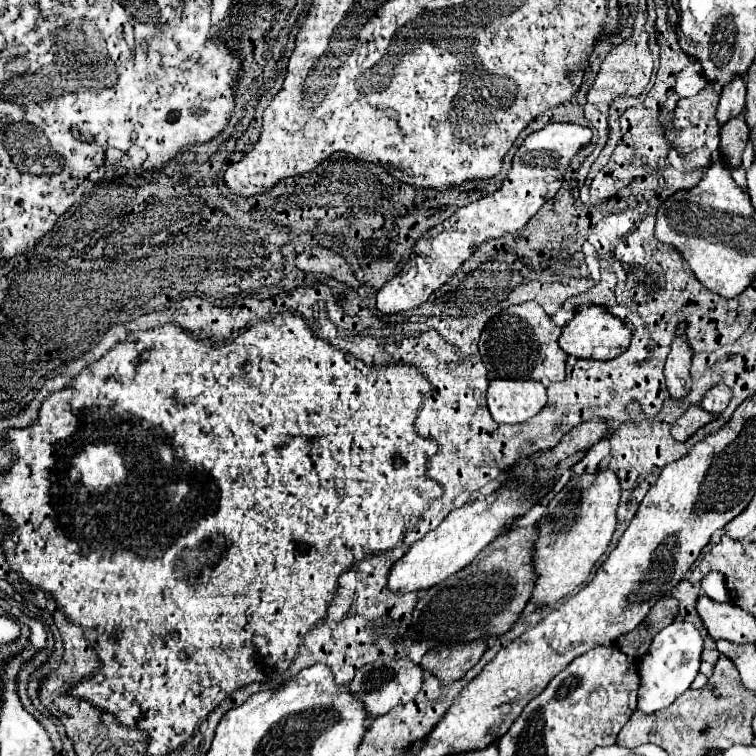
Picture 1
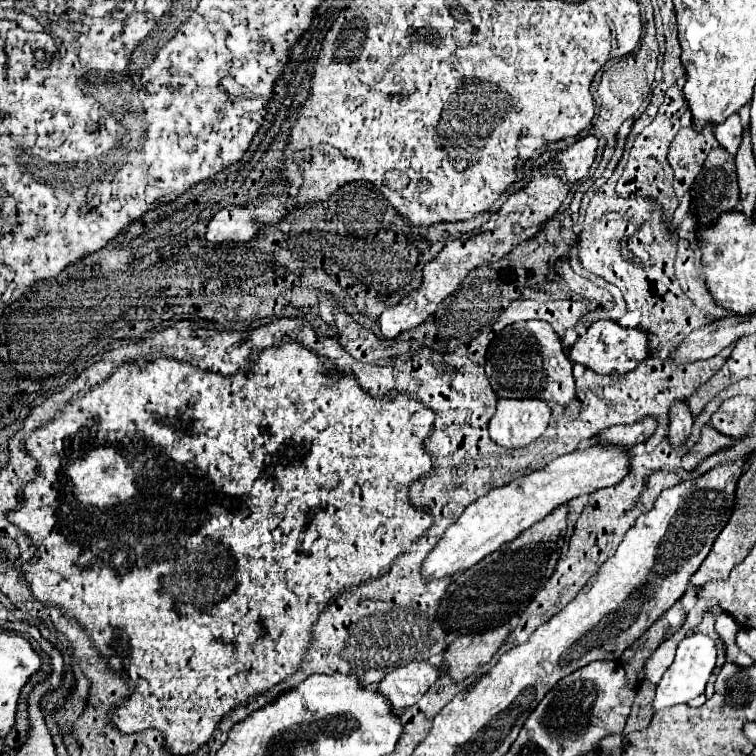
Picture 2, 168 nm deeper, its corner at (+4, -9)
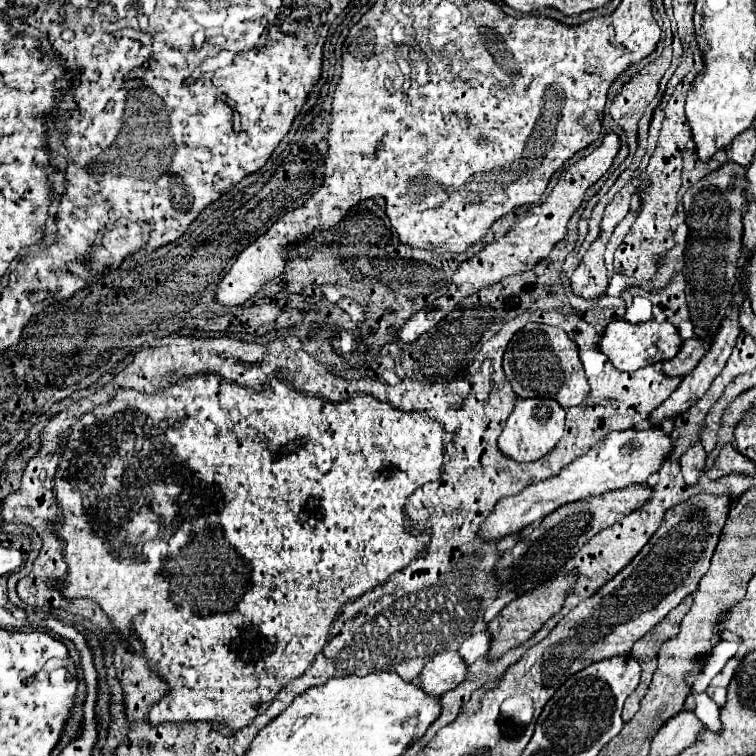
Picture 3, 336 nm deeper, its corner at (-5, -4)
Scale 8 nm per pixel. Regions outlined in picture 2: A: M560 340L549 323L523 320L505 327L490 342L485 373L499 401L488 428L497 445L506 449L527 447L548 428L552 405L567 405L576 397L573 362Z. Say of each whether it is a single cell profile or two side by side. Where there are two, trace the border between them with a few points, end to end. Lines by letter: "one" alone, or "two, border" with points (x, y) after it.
A: two, border (499, 398), (538, 398), (546, 400), (551, 405)

